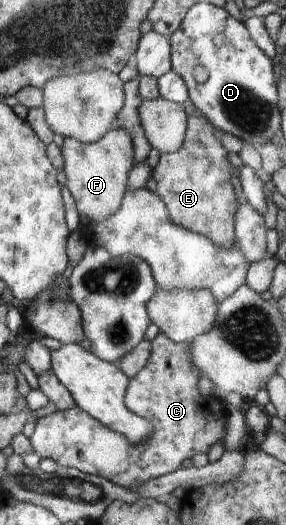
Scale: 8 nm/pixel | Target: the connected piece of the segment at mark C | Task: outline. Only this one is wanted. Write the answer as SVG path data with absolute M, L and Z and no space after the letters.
M159 332L151 341L151 354L146 365L129 379L124 405L132 413L146 418L152 426L151 436L141 444L134 445L121 433L112 431L97 419L88 415L80 407L74 406L66 411L57 410L41 417L33 429L31 441L33 451L41 458L50 458L64 465L76 467L84 473L106 478L116 485L135 490L149 479L154 479L181 468L182 461L191 458L196 453L208 453L209 449L224 440L226 429L227 403L222 399L204 396L198 387L202 377L201 371L193 364L192 343L176 343L169 340L164 333Z

